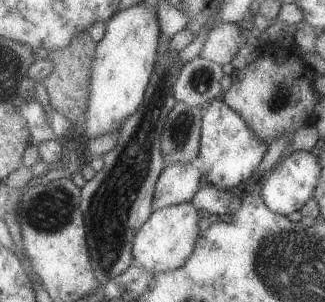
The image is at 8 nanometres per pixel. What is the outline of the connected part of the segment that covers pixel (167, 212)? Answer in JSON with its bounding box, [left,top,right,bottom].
[131,202,200,273]

